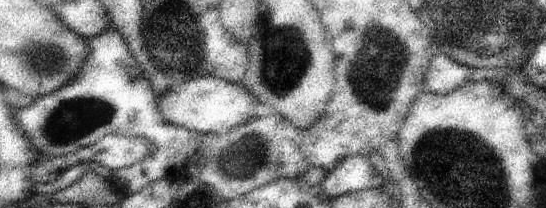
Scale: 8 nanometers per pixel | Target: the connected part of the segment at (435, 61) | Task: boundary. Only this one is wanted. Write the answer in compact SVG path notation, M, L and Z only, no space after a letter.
M439 52L429 61L425 77L426 89L439 95L451 93L471 77L473 69L469 68L467 65L457 63L446 53Z

